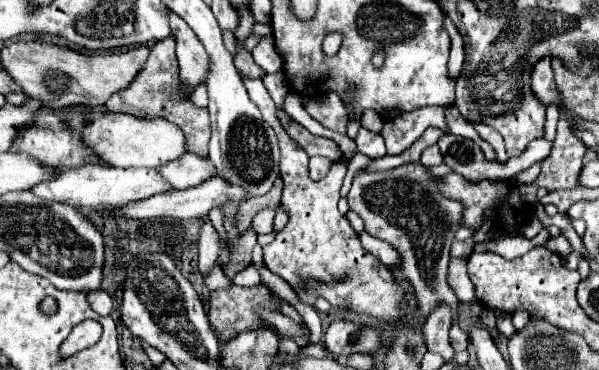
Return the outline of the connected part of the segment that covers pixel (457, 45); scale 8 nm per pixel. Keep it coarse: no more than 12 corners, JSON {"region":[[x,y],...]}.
{"region":[[444,18],[452,40],[448,70],[456,78],[464,64],[464,42],[456,24]]}

